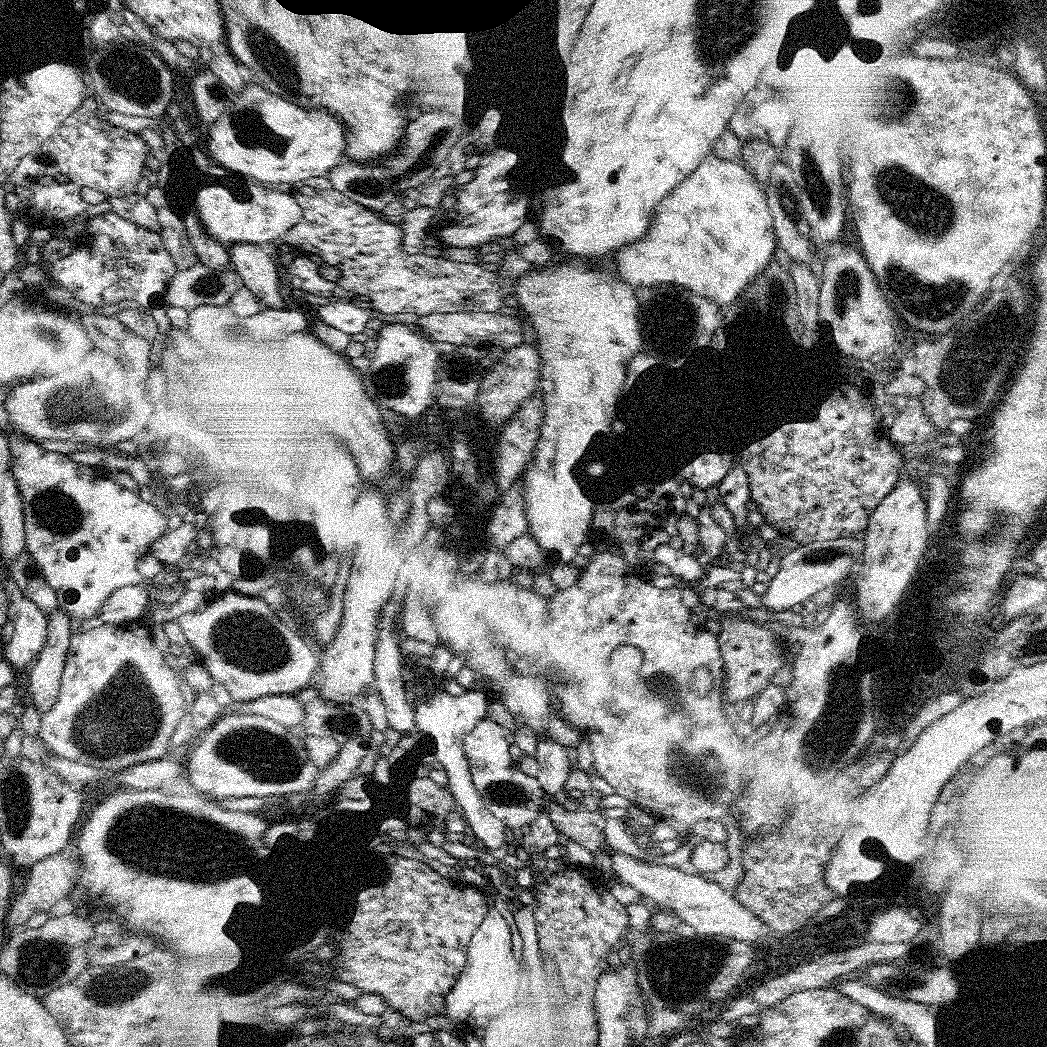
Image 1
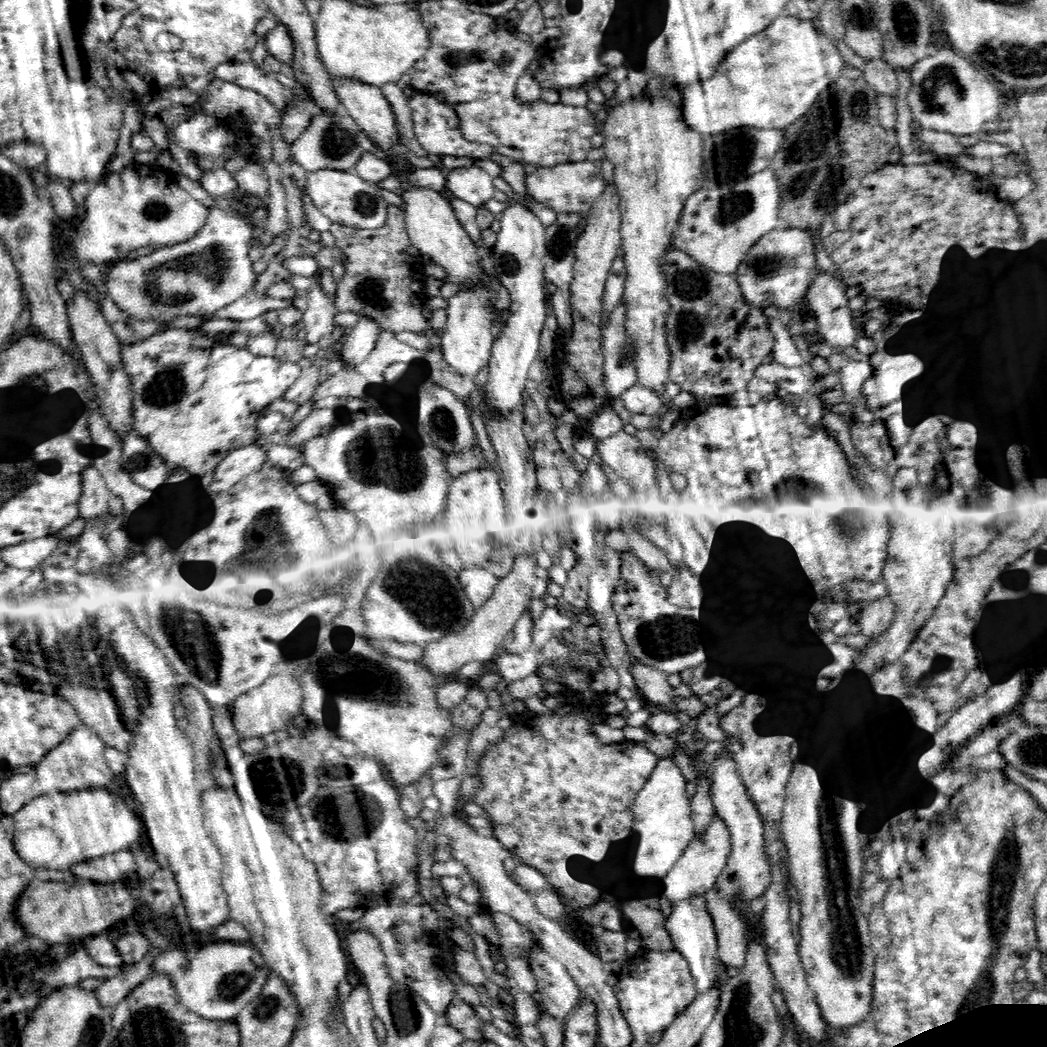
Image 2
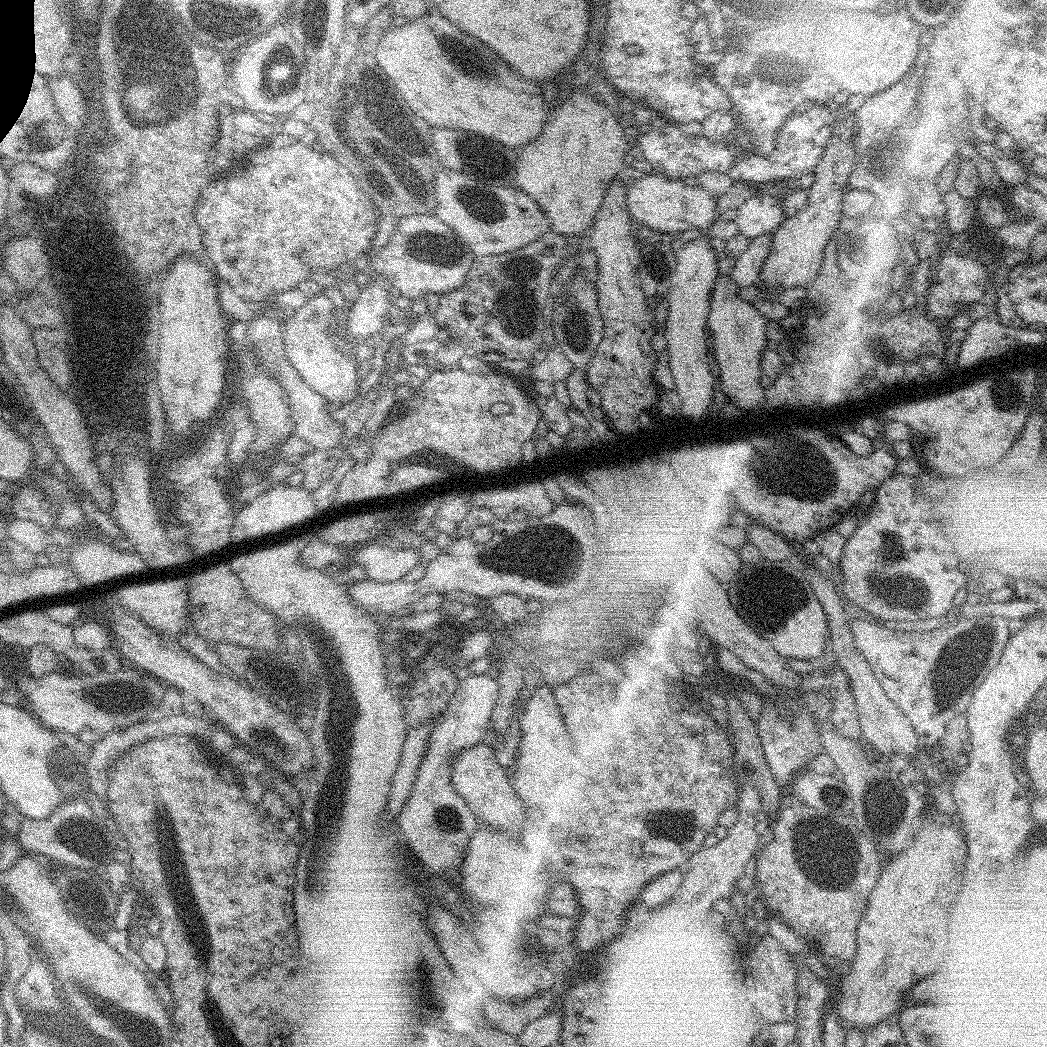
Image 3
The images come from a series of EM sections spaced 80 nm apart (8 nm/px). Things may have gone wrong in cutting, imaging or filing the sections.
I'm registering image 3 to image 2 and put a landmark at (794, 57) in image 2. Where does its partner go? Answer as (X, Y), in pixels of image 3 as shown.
(418, 52)

